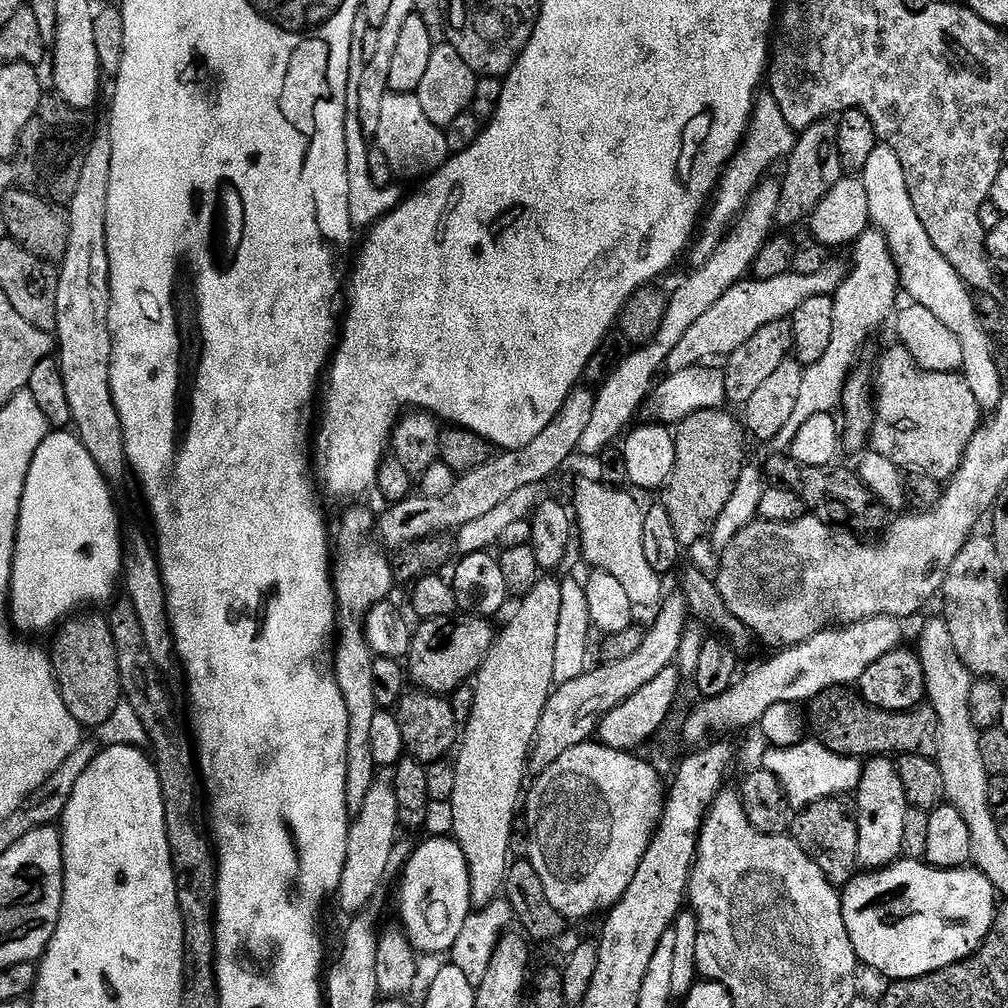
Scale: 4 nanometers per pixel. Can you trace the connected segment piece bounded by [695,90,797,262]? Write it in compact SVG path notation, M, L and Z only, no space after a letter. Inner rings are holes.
M767 90L761 91L757 95L755 104L752 105L752 118L747 124L744 139L740 141L739 147L732 155L732 160L725 166L724 173L721 174L720 181L716 184L715 193L711 197L710 207L703 217L702 227L695 241L697 261L703 262L710 258L725 233L736 223L740 212L747 205L747 200L771 173L768 171L792 153L796 145L796 138L797 133L786 126L786 120L782 118L781 111L778 110L778 102L774 102L772 93Z

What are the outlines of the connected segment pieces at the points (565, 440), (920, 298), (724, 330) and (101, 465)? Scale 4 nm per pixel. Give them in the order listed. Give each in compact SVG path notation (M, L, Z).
M591 387L573 388L562 410L558 410L550 426L546 426L546 430L542 430L534 442L515 450L501 451L496 454L500 456L493 455L482 466L478 466L478 470L463 473L450 494L442 494L442 498L413 494L402 502L385 507L378 516L379 543L385 549L399 550L431 536L455 533L466 526L466 522L475 522L485 514L490 514L490 510L498 507L505 498L510 498L510 494L522 490L522 486L543 485L544 480L550 479L572 455L577 455L582 434L593 413L595 398L596 392Z
M877 143L874 151L866 158L862 179L866 188L869 223L884 235L901 293L905 293L913 305L928 309L957 339L962 353L961 379L966 382L979 408L986 412L995 411L1004 389L1002 371L996 364L995 353L992 354L991 337L981 325L975 299L972 300L973 293L949 260L938 253L919 221L918 214L914 213L898 156L885 144Z
M829 259L818 270L818 274L806 274L799 276L797 272L789 271L787 276L778 278L766 278L754 280L744 278L733 285L726 294L719 298L718 302L698 322L689 327L682 340L678 342L674 350L670 350L666 368L669 373L687 368L695 368L705 362L712 362L715 356L727 358L742 346L742 342L750 342L762 326L770 326L787 321L792 313L802 306L807 299L815 296L831 297L841 282L844 281L846 264L840 260Z
M89 151L82 162L78 182L74 186L72 199L67 201L66 219L68 241L64 243L64 258L59 261L60 277L55 277L56 320L54 323L54 348L60 351L58 367L62 374L62 386L66 388L66 402L72 415L71 427L76 439L86 446L103 477L115 482L126 472L124 442L120 434L120 419L112 402L112 391L108 382L108 357L106 337L108 334L108 251L104 242L106 224L106 198L108 197L108 174L110 162L108 152Z

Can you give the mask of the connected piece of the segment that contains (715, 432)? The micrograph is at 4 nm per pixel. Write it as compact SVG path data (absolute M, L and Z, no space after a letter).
M715 408L695 412L679 421L675 425L674 435L674 470L663 489L662 503L670 516L674 538L678 538L681 549L688 550L711 533L718 514L722 514L726 502L730 502L730 494L734 494L738 486L738 478L746 466L746 432L737 417L735 420L728 410Z

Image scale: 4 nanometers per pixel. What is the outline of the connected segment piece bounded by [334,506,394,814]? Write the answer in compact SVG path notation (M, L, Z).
M368 506L348 508L340 516L340 525L334 528L334 591L336 594L336 618L338 621L338 639L334 644L334 667L336 685L342 692L344 715L348 729L348 745L346 746L346 806L349 813L355 814L366 800L366 794L372 784L377 783L378 767L371 757L370 724L378 711L374 702L374 674L372 670L373 652L365 640L364 626L367 614L379 603L387 601L392 595L392 560L384 557L385 553L368 537L368 531L374 528L374 513Z

